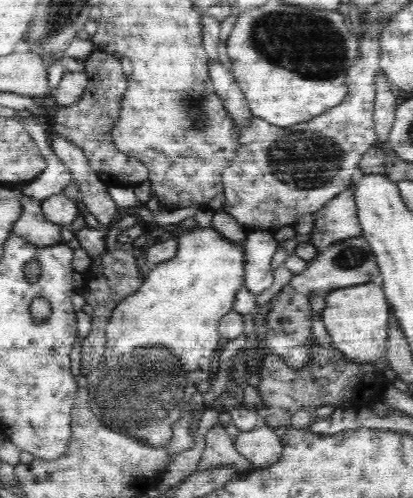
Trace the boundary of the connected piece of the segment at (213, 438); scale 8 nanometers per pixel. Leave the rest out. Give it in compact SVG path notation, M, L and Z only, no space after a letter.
M219 423L214 424L205 436L205 446L198 463L198 470L217 469L218 467L234 467L236 475L255 470L255 466L242 456L234 446L228 430Z

